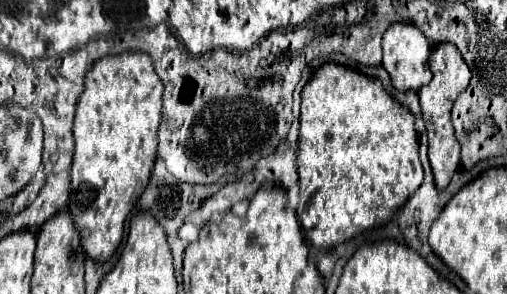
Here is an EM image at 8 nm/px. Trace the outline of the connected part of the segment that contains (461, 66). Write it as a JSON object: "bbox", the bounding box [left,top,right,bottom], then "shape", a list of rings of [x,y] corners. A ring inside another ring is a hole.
{"bbox":[418,44,472,190],"shape":[[[438,44],[432,50],[430,70],[432,70],[432,80],[418,90],[418,96],[420,96],[422,118],[428,130],[428,158],[430,158],[432,172],[434,172],[434,184],[436,184],[436,190],[444,190],[460,164],[460,144],[454,136],[454,128],[450,122],[450,110],[458,94],[468,86],[472,74],[454,44]]]}

